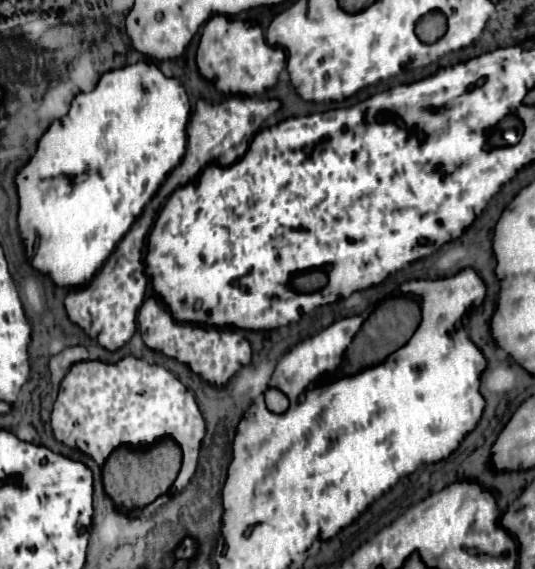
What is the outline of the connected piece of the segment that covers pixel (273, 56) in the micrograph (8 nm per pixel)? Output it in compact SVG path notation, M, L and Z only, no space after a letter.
M215 16L205 24L197 48L197 68L207 82L213 82L219 94L259 96L275 86L283 66L285 52L281 48L269 46L259 26L247 26L245 22L231 20L227 16Z

